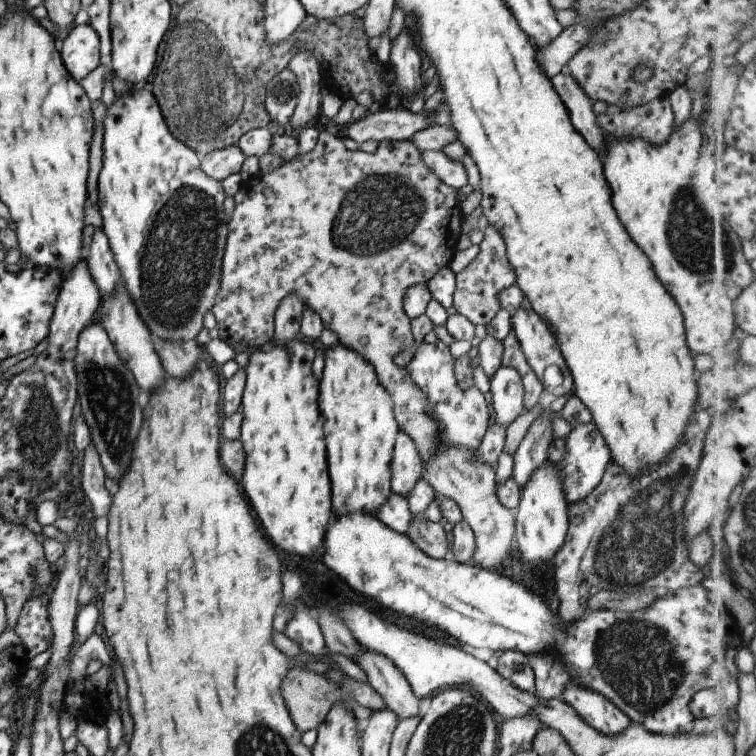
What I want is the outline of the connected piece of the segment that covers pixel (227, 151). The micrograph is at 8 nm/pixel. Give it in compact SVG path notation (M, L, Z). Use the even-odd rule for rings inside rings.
M230 145L201 156L201 167L204 174L217 181L222 181L230 174L240 172L245 157L238 145Z

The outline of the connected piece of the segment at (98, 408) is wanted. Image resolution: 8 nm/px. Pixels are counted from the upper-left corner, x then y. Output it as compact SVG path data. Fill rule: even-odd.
M98 320L88 324L78 336L74 368L78 374L77 413L82 415L88 425L92 443L100 454L105 476L114 482L120 482L132 464L136 434L142 426L142 408L138 402L134 402L138 400L140 388L126 363L118 358L110 337Z

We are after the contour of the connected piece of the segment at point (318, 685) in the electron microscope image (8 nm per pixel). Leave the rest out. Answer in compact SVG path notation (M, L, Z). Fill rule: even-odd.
M296 662L294 666L288 670L288 674L282 680L282 698L284 704L290 710L290 716L296 724L296 728L301 733L308 732L308 730L317 729L322 722L325 721L326 715L330 712L330 708L338 703L342 698L342 689L330 682L325 675L315 673L306 669L306 666L300 662Z

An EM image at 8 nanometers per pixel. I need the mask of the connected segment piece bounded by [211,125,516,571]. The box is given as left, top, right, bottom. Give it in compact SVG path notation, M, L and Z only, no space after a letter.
M321 126L318 140L314 150L308 154L298 153L298 158L290 160L290 162L283 162L278 170L274 170L269 174L258 174L250 177L245 182L242 182L240 189L233 197L235 200L234 212L230 216L230 221L227 222L228 234L227 242L224 248L222 258L222 274L220 274L220 290L216 296L216 302L212 306L212 312L216 318L216 327L222 336L219 339L225 342L234 350L235 353L246 352L252 353L256 348L264 346L273 340L275 329L275 312L278 304L289 296L296 294L302 300L305 308L310 308L314 312L318 312L318 316L322 319L325 328L336 332L339 342L355 350L360 356L364 356L376 370L379 381L385 386L385 389L390 394L393 407L394 418L396 419L400 431L404 431L412 440L418 449L422 461L422 478L426 479L430 486L435 490L438 496L446 496L454 500L461 510L463 519L468 522L474 538L476 539L476 550L474 550L474 563L478 564L483 569L493 571L498 570L500 566L504 566L504 562L510 558L510 552L514 549L512 540L516 530L516 517L513 510L504 508L497 497L495 470L486 462L484 458L479 455L475 459L476 450L464 450L464 448L446 448L440 450L438 444L438 424L436 420L432 420L432 408L428 406L428 398L416 386L416 382L410 378L406 368L399 367L394 363L394 357L399 353L408 350L414 345L414 337L412 337L412 330L410 329L410 318L406 316L403 307L403 298L406 290L410 286L416 284L427 284L437 272L443 267L449 267L451 260L456 254L457 244L460 235L462 234L462 221L464 214L461 211L460 201L457 198L458 192L448 186L426 168L426 164L422 162L422 151L414 146L414 142L408 140L402 141L388 141L384 140L379 142L377 150L374 153L366 153L365 151L351 151L344 145L344 137L333 130L329 126Z

